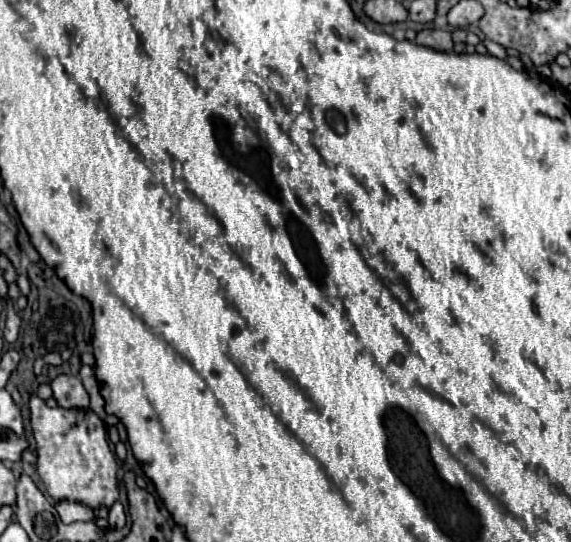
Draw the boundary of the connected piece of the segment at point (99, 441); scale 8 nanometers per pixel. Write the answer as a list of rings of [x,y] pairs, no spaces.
[[[29,392],[29,412],[37,444],[37,474],[43,480],[49,496],[55,502],[79,502],[93,510],[111,508],[119,498],[117,462],[109,448],[107,428],[103,420],[89,408],[49,408],[35,392]]]

